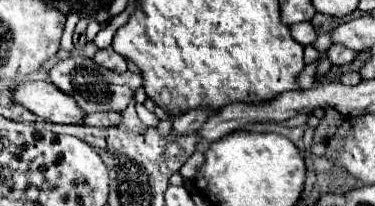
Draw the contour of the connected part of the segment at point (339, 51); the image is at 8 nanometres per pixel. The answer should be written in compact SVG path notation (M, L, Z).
M335 43L335 45L331 45L331 47L329 47L327 57L329 57L331 65L345 65L345 63L351 63L351 61L357 57L357 51L347 49L347 47L343 47L343 45Z

